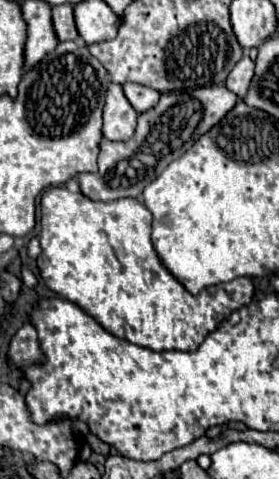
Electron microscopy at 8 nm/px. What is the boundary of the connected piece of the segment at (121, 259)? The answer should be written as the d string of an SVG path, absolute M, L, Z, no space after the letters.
M49 188L43 196L41 196L41 234L39 234L39 242L41 242L41 256L37 258L37 266L39 266L39 274L45 282L45 286L49 290L53 290L55 294L59 294L61 298L77 304L83 312L87 312L91 318L95 318L107 332L111 332L113 336L117 338L125 338L137 346L145 346L145 348L151 348L151 350L157 350L157 352L163 352L163 350L197 350L201 346L201 342L205 340L205 336L209 332L213 332L223 318L227 318L231 312L247 306L253 298L253 284L247 276L241 276L241 278L235 278L231 282L225 282L225 284L215 284L215 286L207 286L205 290L201 290L197 296L189 294L171 274L167 268L163 268L155 248L151 246L151 214L149 210L135 198L121 198L121 200L113 200L113 202L95 202L95 200L89 200L87 196L83 196L81 192L69 192L67 188Z

